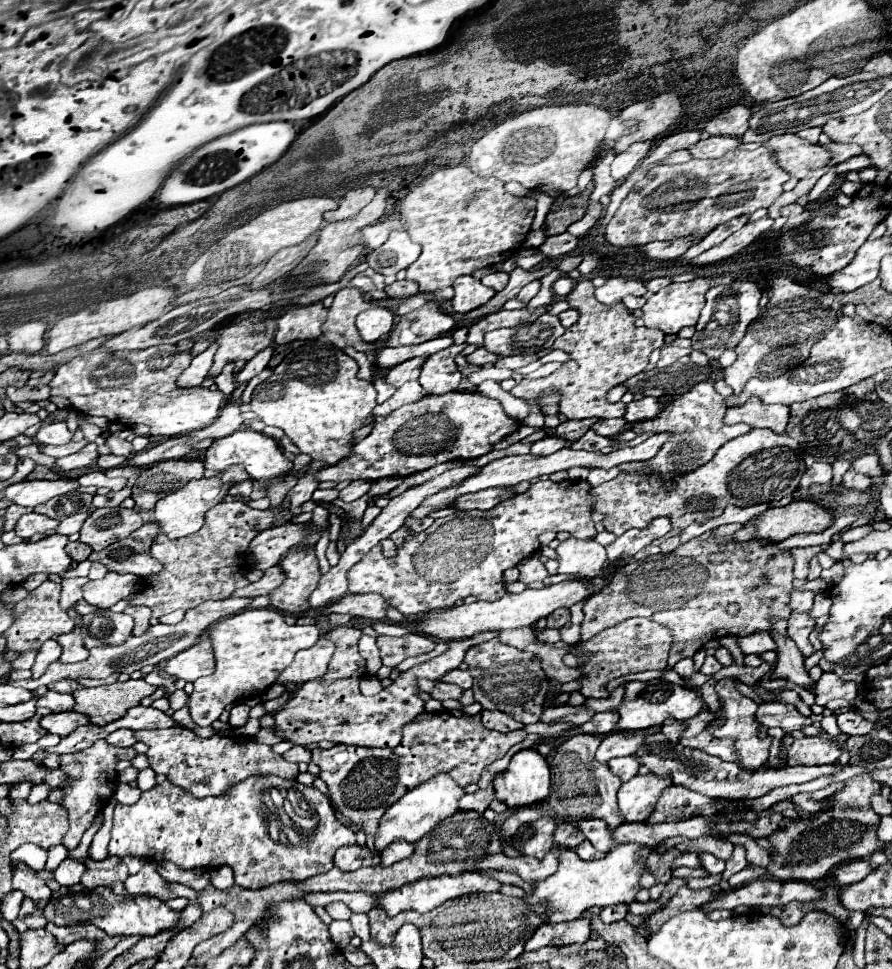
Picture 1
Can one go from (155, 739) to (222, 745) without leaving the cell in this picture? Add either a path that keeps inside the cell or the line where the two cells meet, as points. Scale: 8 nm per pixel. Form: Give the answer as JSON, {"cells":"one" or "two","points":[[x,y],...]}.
{"cells":"one","points":[[166,746],[186,741],[217,749]]}

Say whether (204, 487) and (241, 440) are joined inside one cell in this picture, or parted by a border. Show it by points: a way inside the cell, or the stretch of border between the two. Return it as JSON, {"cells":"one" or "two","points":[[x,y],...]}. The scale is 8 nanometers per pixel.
{"cells":"two","points":[[219,473],[223,472],[223,470],[227,470],[229,466],[235,464],[242,464],[244,465],[245,470],[251,475],[252,480]]}

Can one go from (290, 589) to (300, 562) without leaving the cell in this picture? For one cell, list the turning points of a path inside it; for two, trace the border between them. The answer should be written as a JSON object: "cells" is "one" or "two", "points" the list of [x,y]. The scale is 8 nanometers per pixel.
{"cells":"one","points":[[295,590]]}

